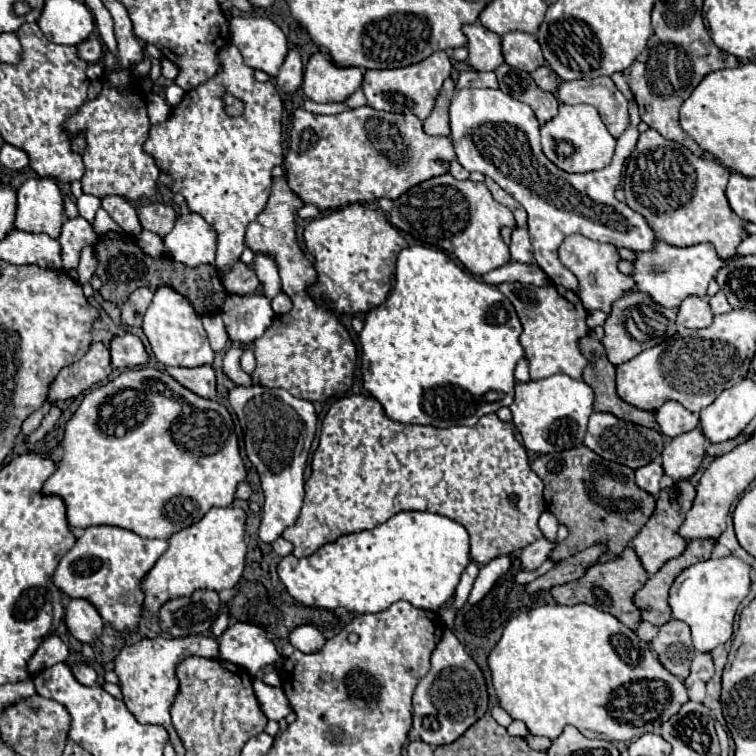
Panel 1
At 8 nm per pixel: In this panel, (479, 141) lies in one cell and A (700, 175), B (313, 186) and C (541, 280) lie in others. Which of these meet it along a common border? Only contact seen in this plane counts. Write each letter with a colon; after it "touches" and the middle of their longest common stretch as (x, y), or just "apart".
A: touches (641, 216)
B: touches (453, 147)
C: touches (544, 272)

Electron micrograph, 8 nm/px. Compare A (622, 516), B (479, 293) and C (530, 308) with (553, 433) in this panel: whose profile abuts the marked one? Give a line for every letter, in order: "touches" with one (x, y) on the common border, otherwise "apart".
A: touches (560, 450)
B: touches (514, 393)
C: touches (556, 374)

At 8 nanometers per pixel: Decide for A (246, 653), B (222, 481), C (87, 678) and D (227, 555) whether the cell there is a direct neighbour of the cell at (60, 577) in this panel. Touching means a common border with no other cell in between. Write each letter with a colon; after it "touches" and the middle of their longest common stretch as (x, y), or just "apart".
A: apart
B: touches (125, 528)
C: apart
D: touches (147, 572)

